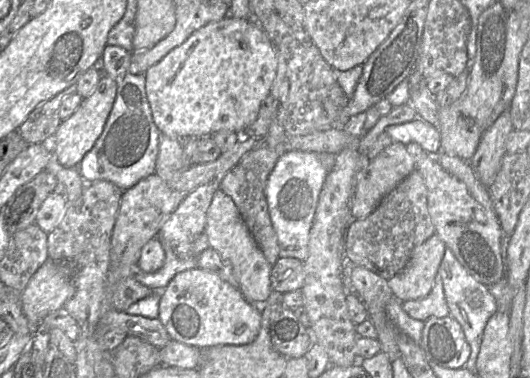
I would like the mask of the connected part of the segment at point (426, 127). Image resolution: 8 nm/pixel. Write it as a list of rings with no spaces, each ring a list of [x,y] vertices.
[[[418,117],[410,122],[391,125],[385,131],[393,142],[400,142],[404,145],[416,142],[433,156],[438,156],[441,151],[439,130]]]

